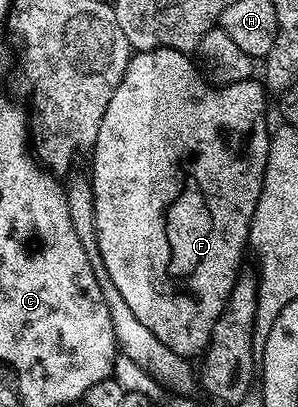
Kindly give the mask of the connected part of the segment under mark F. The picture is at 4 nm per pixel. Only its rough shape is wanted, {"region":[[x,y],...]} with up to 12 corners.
{"region":[[137,51],[91,150],[132,314],[204,354],[271,140],[257,79]]}

